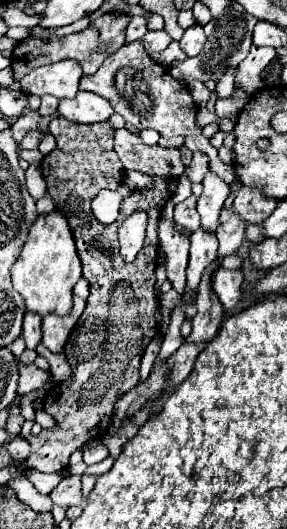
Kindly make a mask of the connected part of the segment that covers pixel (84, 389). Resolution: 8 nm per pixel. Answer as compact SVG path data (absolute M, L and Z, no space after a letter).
M55 116L49 124L49 132L55 136L57 140L57 150L53 150L49 156L43 158L41 162L41 170L43 176L47 180L47 192L49 196L55 200L55 206L59 212L63 212L69 220L69 226L73 230L75 242L77 242L77 252L79 258L83 262L83 276L89 282L91 294L87 298L87 308L79 318L79 324L75 326L75 330L71 332L63 354L69 362L69 366L73 368L73 376L67 382L61 382L59 386L53 386L53 390L47 392L47 396L43 398L43 410L53 416L55 420L55 428L51 430L41 430L37 436L27 436L27 442L31 444L31 456L27 458L27 466L35 468L39 472L63 472L69 464L69 456L77 450L81 450L87 442L95 440L95 438L103 438L107 434L109 422L111 422L111 414L113 414L113 406L117 402L117 398L121 396L121 392L131 390L133 386L137 386L139 382L139 362L141 356L147 348L147 344L155 338L157 334L157 312L159 312L159 300L155 296L155 266L157 266L157 250L159 250L159 242L157 242L157 222L161 216L161 208L167 202L167 196L163 192L167 192L169 188L175 192L177 180L175 178L155 178L155 188L153 190L139 190L133 192L129 198L123 198L121 202L121 222L133 214L135 210L145 210L149 216L147 222L147 236L143 242L143 248L139 252L139 256L133 262L125 262L119 254L119 240L117 240L117 228L119 224L99 224L91 212L91 202L97 196L99 190L103 188L115 188L121 184L121 176L123 176L123 166L113 150L113 134L115 128L109 122L101 122L101 124L75 124L65 120L63 116Z

